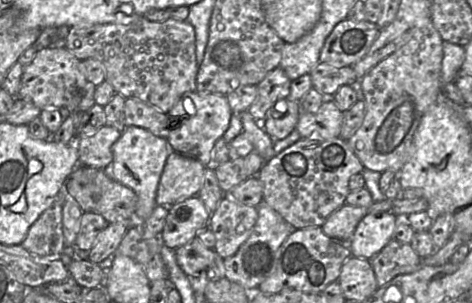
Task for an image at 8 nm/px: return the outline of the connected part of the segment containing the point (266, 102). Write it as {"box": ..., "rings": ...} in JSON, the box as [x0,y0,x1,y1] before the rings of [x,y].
{"box":[248,67,292,122],"rings":[[[277,67],[257,85],[257,96],[248,112],[258,122],[265,120],[268,111],[278,100],[287,99],[291,92],[292,81],[281,67]]]}

